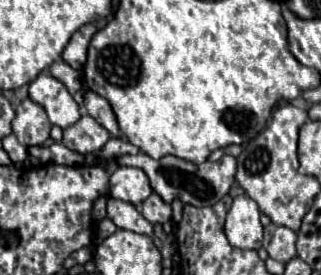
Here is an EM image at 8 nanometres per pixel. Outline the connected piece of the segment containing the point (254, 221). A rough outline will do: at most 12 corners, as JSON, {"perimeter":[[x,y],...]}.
{"perimeter":[[239,195],[227,213],[227,241],[259,249],[257,203]]}

